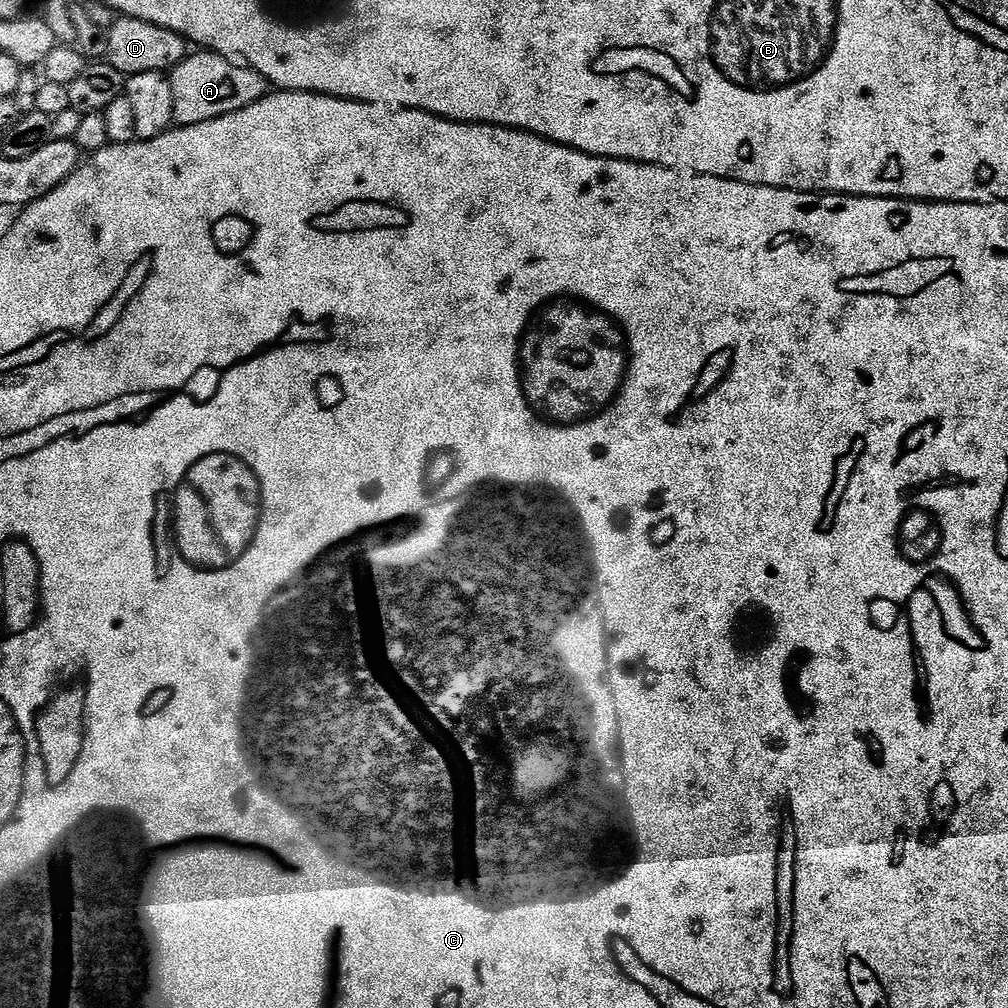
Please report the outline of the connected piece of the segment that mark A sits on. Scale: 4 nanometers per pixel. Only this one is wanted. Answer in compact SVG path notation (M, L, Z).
M196 50L185 56L183 62L172 69L170 79L174 90L174 121L180 126L210 122L222 114L242 110L265 99L270 92L270 85L262 78L262 74L207 50Z

